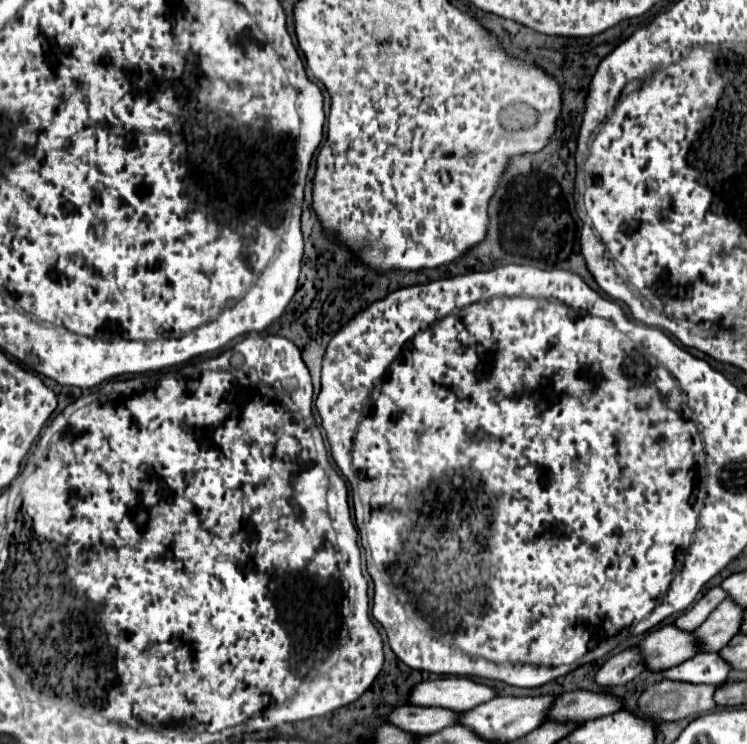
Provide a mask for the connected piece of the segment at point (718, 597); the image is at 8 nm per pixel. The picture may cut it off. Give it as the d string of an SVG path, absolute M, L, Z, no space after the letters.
M722 586L710 588L710 590L696 602L696 606L690 608L686 614L682 614L674 624L680 626L682 630L696 630L724 598L726 598L726 592L724 592Z

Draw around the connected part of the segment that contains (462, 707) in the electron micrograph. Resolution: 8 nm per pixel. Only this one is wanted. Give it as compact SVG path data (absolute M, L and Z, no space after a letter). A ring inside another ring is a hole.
M450 676L414 686L410 704L416 706L442 706L456 712L468 712L484 702L496 698L496 690L486 684L478 684L470 678Z

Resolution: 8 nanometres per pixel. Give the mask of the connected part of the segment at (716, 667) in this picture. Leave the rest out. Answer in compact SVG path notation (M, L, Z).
M704 652L696 654L696 658L690 658L688 662L682 662L680 666L674 666L672 670L666 670L664 676L696 684L720 684L728 678L728 672L730 664L720 654Z

